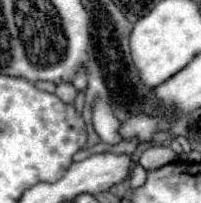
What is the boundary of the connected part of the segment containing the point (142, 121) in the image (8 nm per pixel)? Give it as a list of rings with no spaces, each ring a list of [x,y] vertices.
[[[131,116],[127,122],[121,124],[121,136],[125,140],[137,136],[149,142],[155,132],[157,132],[157,120],[153,120],[153,116]]]

